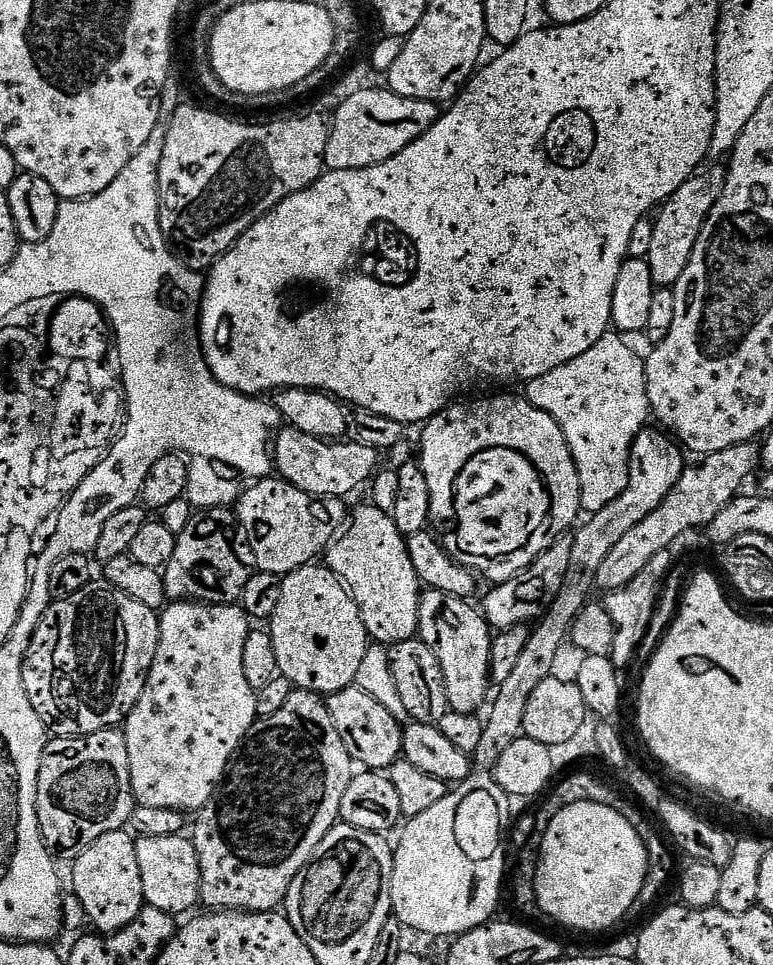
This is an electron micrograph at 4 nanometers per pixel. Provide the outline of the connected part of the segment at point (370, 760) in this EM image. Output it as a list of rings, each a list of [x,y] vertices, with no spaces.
[[[353,686],[331,693],[326,703],[330,718],[334,722],[334,730],[338,730],[346,750],[357,765],[368,770],[387,770],[401,759],[404,750],[402,724],[376,698]]]

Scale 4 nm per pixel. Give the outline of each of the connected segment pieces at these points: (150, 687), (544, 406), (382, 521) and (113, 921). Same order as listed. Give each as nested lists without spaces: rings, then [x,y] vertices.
[[[176,602],[171,605],[172,612],[170,617],[165,617],[164,621],[160,623],[160,645],[156,651],[156,657],[152,663],[152,669],[148,672],[148,681],[144,684],[144,693],[140,695],[140,701],[135,704],[132,708],[132,715],[124,721],[122,725],[122,731],[124,737],[126,738],[126,754],[128,755],[128,769],[130,770],[130,778],[132,779],[132,795],[134,797],[135,803],[145,804],[148,808],[157,808],[158,811],[164,812],[192,812],[195,808],[204,808],[213,803],[214,797],[230,767],[233,763],[234,757],[239,753],[245,740],[251,733],[253,724],[256,723],[258,719],[258,713],[256,713],[256,696],[258,696],[257,689],[250,686],[250,682],[246,680],[246,670],[242,664],[242,654],[246,654],[246,640],[250,631],[250,617],[247,612],[244,611],[243,607],[236,606],[236,608],[227,608],[224,604],[180,604],[184,602]]]
[[[620,334],[606,335],[586,354],[555,368],[542,378],[529,380],[526,384],[526,399],[557,420],[572,445],[572,457],[576,459],[576,469],[580,475],[580,507],[588,514],[600,512],[604,507],[610,506],[626,490],[624,452],[632,455],[632,443],[647,425],[644,423],[650,420],[645,361],[623,339],[627,340]]]
[[[377,506],[362,509],[357,514],[356,521],[354,520],[355,516],[351,521],[352,529],[350,524],[347,531],[327,549],[327,567],[348,585],[356,605],[360,608],[362,622],[366,626],[369,637],[377,645],[395,646],[403,643],[404,640],[413,639],[420,632],[422,581],[414,568],[412,555],[408,553],[406,536],[396,520]]]
[[[125,830],[108,832],[98,838],[89,848],[83,849],[75,857],[76,865],[72,868],[72,888],[80,899],[86,915],[92,919],[92,924],[97,933],[108,934],[132,924],[140,911],[146,907],[144,903],[144,890],[142,888],[142,870],[139,869],[138,854],[136,853],[136,840]]]

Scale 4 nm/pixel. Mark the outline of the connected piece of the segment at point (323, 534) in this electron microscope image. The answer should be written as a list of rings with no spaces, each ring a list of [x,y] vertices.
[[[265,478],[247,487],[240,495],[234,511],[248,535],[252,556],[260,567],[257,569],[261,573],[283,578],[299,568],[309,567],[315,561],[312,560],[315,556],[323,557],[345,527],[349,516],[348,508],[344,505],[347,503],[343,499],[325,499],[323,512],[316,508],[317,501],[308,492],[298,490],[283,478],[275,479]]]

